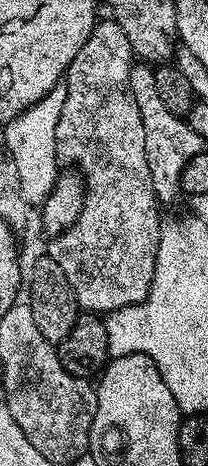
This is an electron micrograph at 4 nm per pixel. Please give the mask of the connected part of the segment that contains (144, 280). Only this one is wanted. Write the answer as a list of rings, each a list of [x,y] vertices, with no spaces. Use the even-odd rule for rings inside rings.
[[[97,21],[86,44],[78,48],[78,56],[74,56],[68,65],[68,73],[62,82],[66,88],[66,100],[62,104],[62,116],[58,116],[56,157],[61,163],[69,162],[72,165],[69,167],[82,175],[84,207],[76,223],[55,235],[46,250],[47,257],[53,258],[58,268],[62,268],[66,280],[70,280],[77,307],[101,316],[147,300],[162,229],[161,207],[156,200],[154,180],[150,180],[150,164],[146,160],[146,132],[130,88],[134,55],[130,40],[126,40],[126,32],[122,32],[116,21],[107,21]]]

